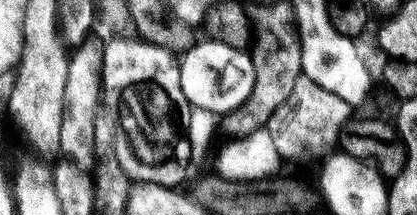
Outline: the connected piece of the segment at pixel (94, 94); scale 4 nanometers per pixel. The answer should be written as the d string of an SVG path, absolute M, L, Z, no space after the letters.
M87 40L81 45L73 47L72 53L70 54L70 63L68 64L68 84L64 84L64 116L62 117L62 123L60 124L60 140L58 141L58 150L61 153L66 153L65 156L73 165L81 168L93 167L96 161L96 139L94 133L96 128L100 124L100 118L98 118L98 106L100 110L100 101L102 98L102 46L99 43L94 43L93 40Z

